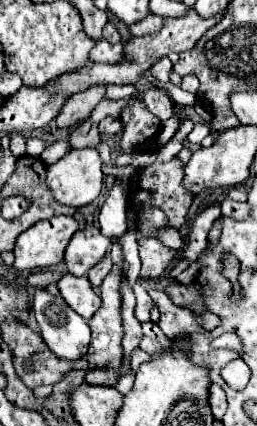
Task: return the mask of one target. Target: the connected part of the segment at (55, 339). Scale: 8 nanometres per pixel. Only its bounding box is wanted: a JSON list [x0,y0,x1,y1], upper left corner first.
[33,289,91,361]

